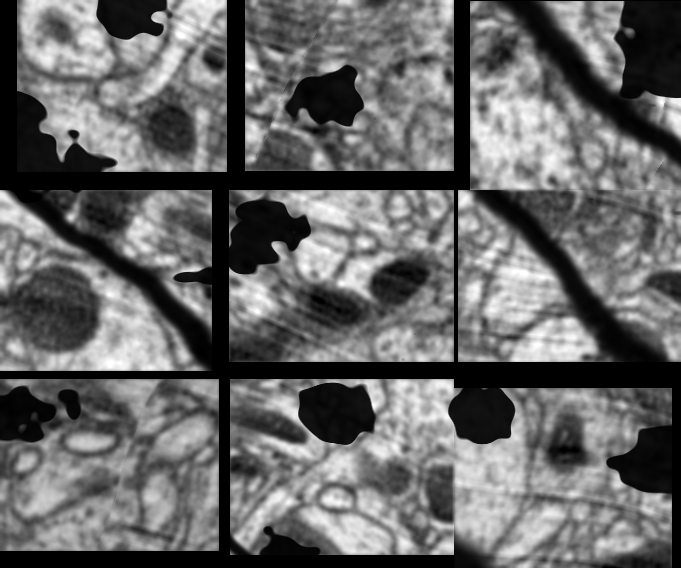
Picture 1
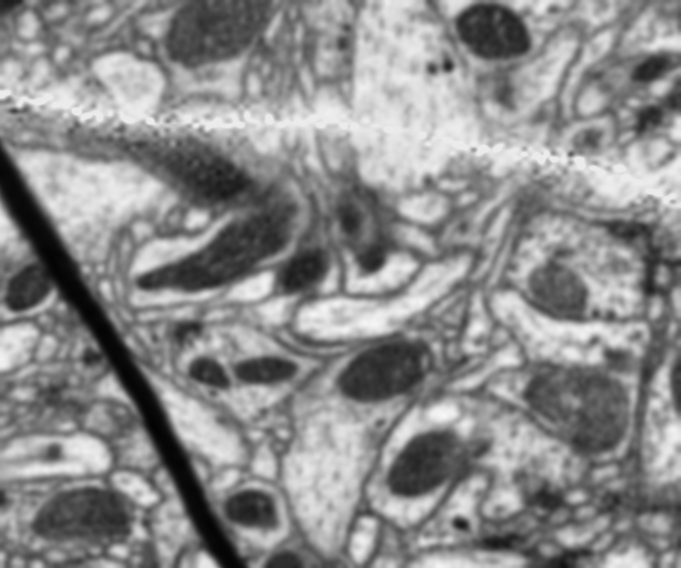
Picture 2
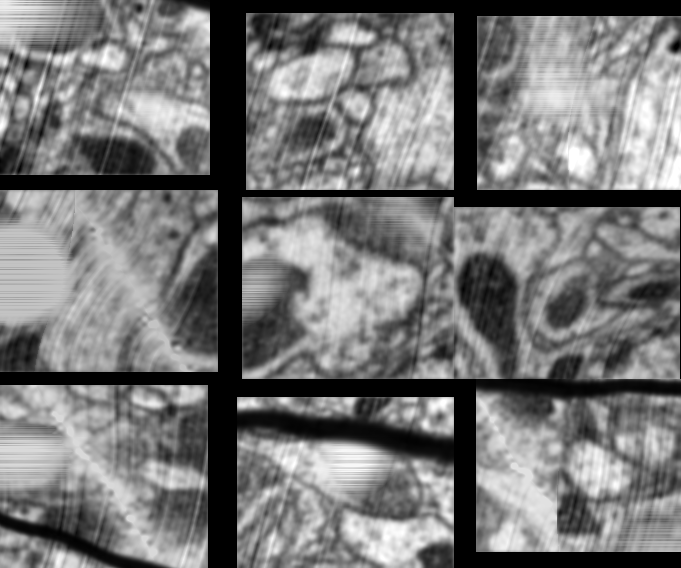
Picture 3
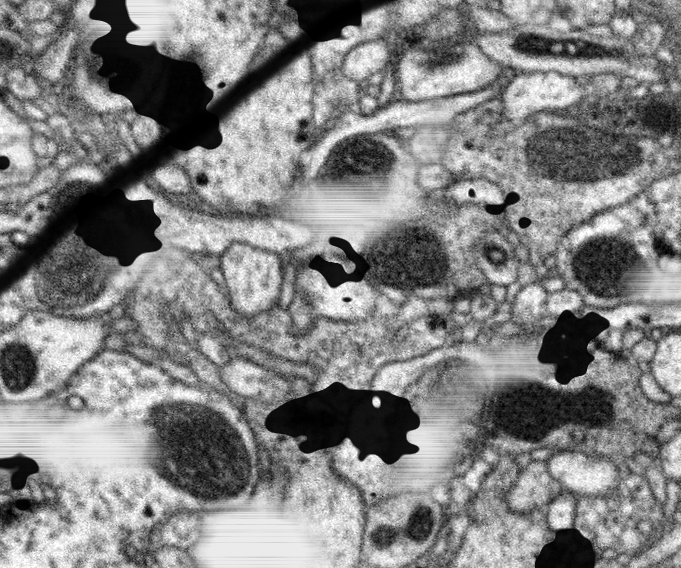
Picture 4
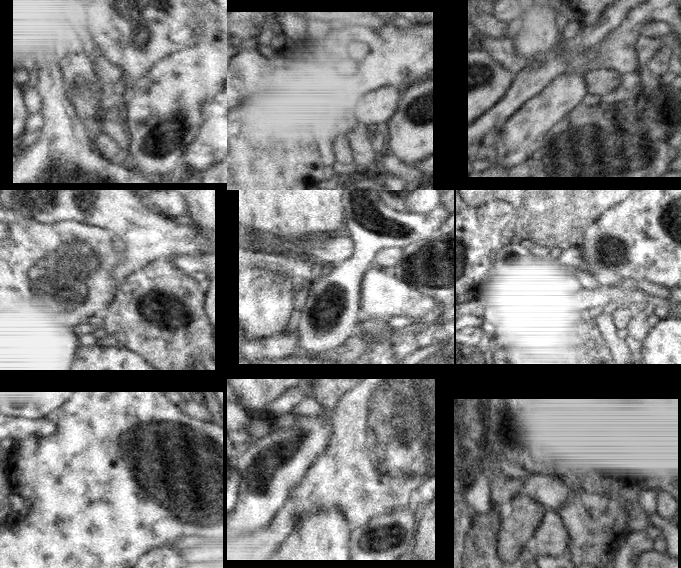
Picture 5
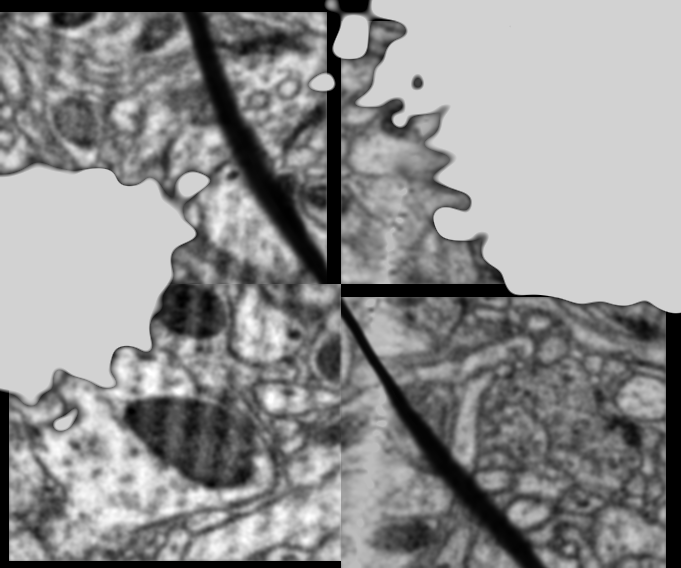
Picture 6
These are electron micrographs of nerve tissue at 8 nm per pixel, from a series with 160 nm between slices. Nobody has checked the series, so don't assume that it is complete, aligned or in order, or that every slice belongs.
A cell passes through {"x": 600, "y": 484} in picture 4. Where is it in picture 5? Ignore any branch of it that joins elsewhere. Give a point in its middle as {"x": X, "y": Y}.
{"x": 552, "y": 492}

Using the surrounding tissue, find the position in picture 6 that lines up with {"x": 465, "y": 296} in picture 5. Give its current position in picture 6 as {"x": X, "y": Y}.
{"x": 440, "y": 327}

